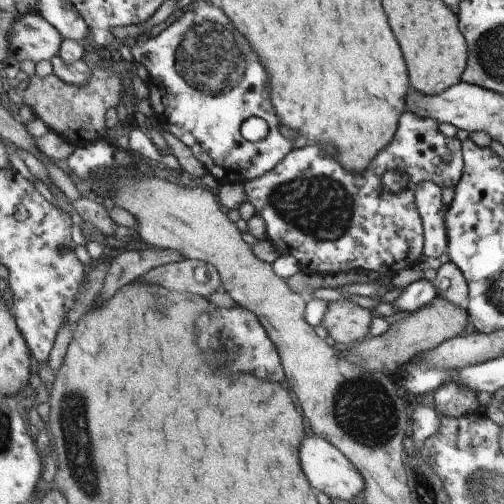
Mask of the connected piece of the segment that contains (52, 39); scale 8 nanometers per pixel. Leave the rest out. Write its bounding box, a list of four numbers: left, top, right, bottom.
[11,12,66,61]

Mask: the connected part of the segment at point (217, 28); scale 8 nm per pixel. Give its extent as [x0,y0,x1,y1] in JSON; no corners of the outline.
[132,1,294,185]

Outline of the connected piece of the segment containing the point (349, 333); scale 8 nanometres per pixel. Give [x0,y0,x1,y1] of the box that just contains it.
[322,301,373,344]

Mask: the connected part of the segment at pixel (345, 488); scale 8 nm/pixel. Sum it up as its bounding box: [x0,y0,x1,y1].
[300,436,365,501]

